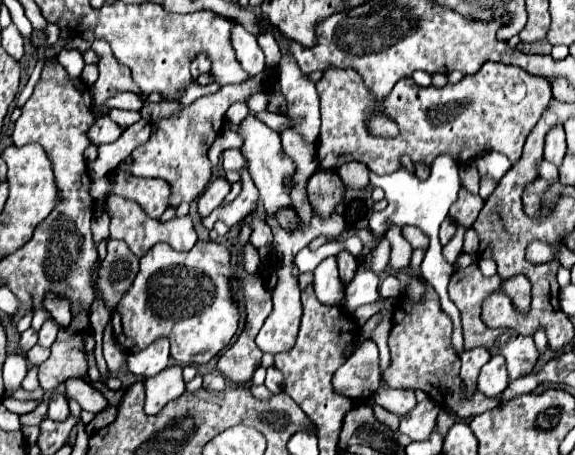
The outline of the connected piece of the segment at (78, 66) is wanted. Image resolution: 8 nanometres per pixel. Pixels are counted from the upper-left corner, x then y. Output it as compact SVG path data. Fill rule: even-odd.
M63 49L63 51L59 53L57 61L59 61L59 63L63 65L63 69L67 69L69 75L73 75L73 77L79 77L81 71L83 71L83 57L81 57L81 53L77 53L77 51L67 51L67 49Z

